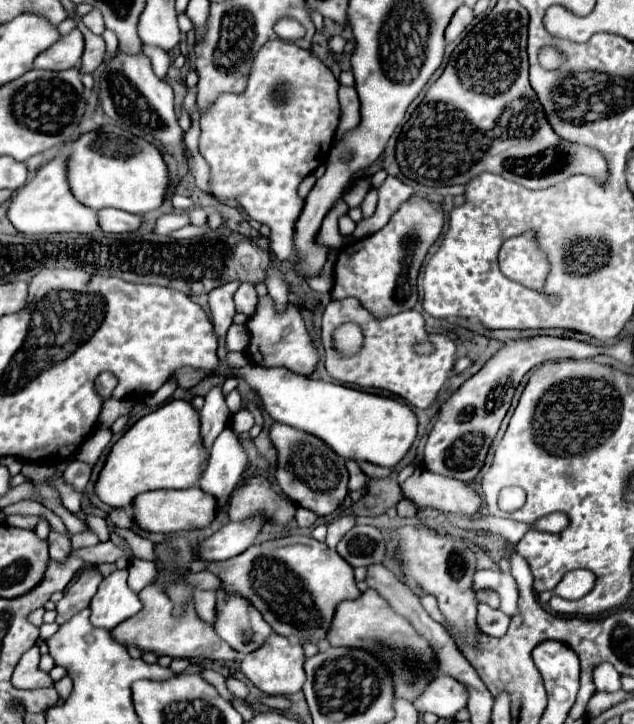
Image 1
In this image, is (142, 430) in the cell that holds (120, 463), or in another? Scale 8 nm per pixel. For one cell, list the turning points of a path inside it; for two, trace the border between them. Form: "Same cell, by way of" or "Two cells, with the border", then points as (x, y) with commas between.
Same cell, by way of (137, 452)

